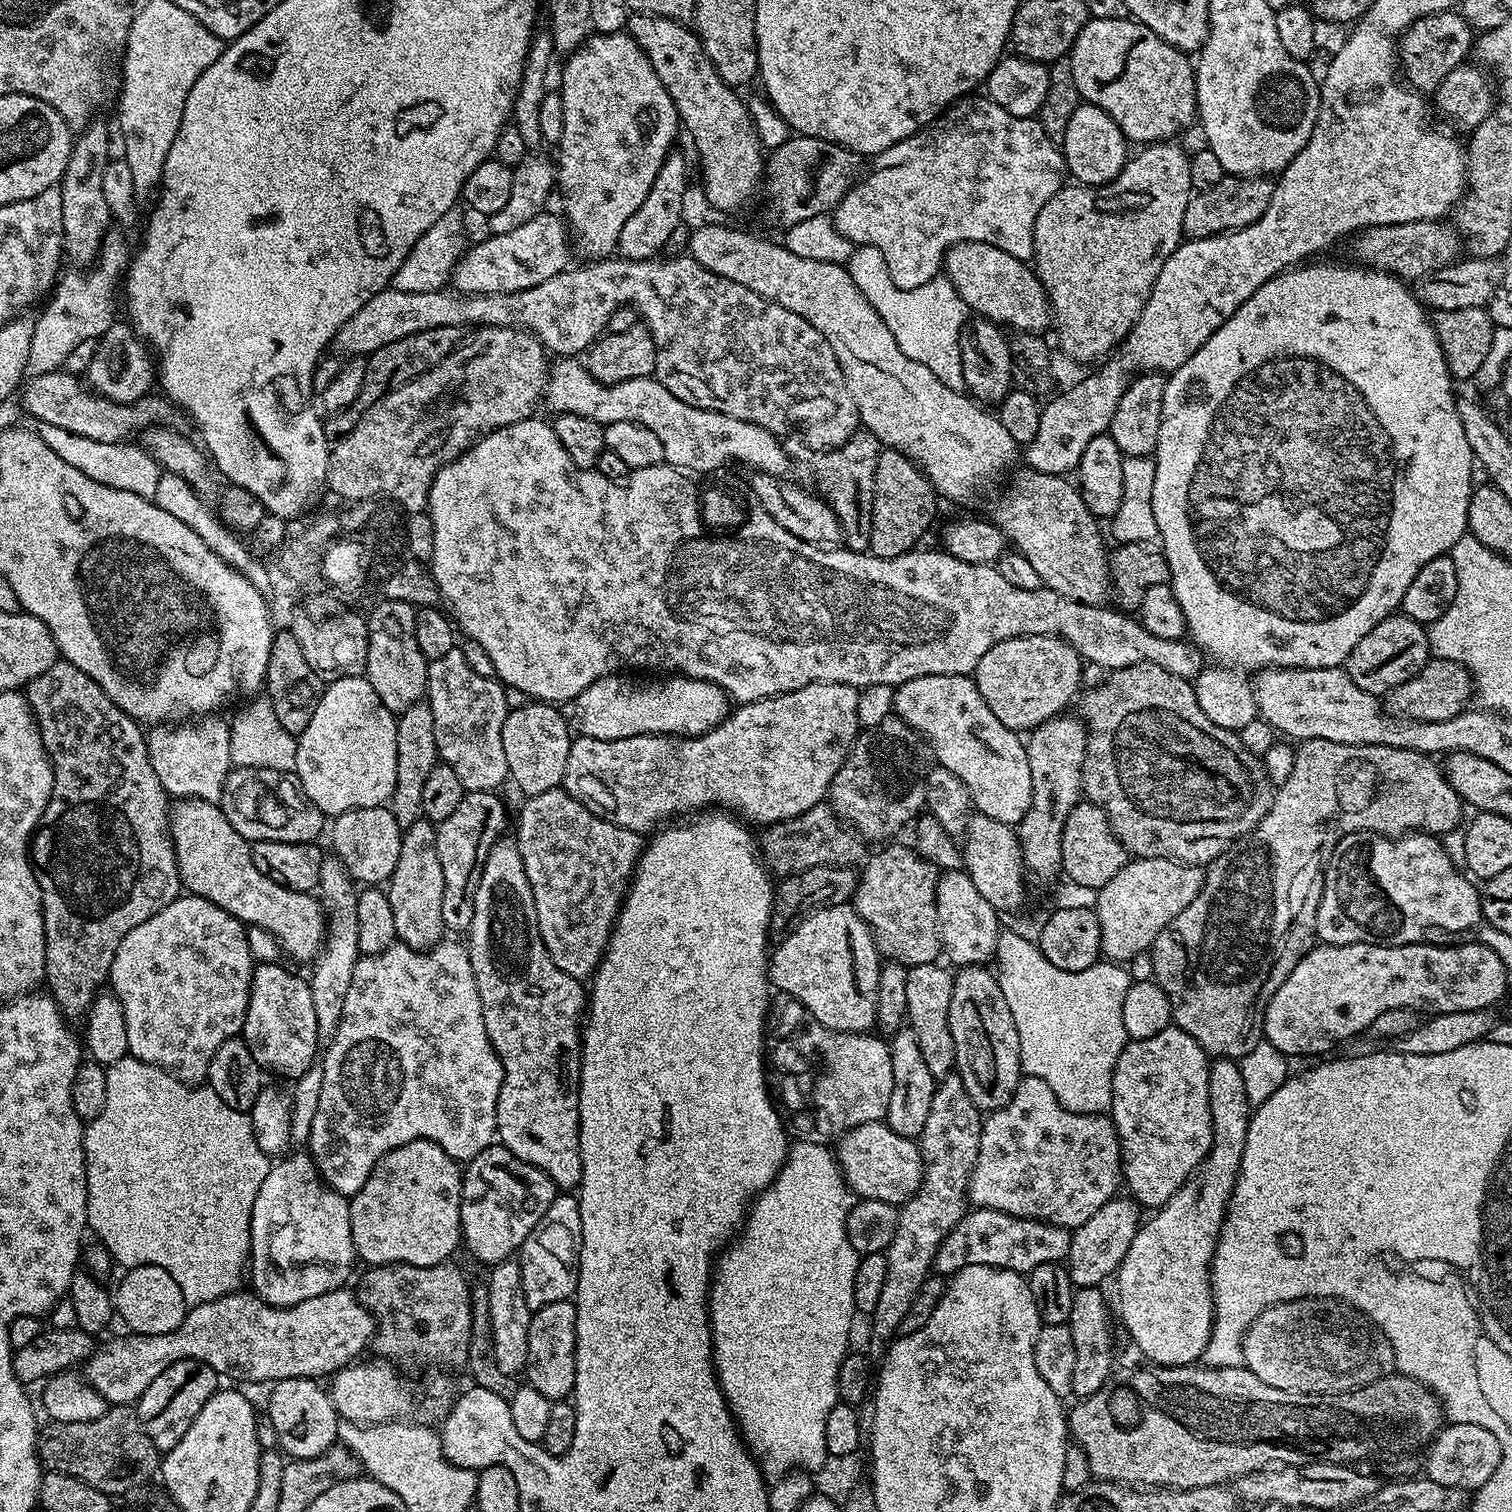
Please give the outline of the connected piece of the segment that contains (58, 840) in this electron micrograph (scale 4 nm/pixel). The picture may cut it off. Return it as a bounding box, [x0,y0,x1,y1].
[26,658,182,1022]

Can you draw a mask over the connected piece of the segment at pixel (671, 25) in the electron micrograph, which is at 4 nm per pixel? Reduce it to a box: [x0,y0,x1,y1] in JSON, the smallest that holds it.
[626,14,766,212]

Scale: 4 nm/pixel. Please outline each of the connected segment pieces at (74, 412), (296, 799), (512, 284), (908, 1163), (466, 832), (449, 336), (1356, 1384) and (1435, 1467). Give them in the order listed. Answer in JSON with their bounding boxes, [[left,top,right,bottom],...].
[[22,370,178,444],[218,767,326,844],[450,212,570,296],[834,1122,924,1206],[436,791,508,933],[323,326,464,438],[1243,1298,1396,1392],[1426,1423,1501,1492]]

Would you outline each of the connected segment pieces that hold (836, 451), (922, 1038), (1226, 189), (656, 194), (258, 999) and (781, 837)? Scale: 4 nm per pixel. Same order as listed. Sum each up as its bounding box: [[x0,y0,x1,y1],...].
[[812,430,882,552],[906,962,956,1078],[1184,174,1273,240],[618,150,688,260],[241,962,320,1080],[758,802,866,878]]

